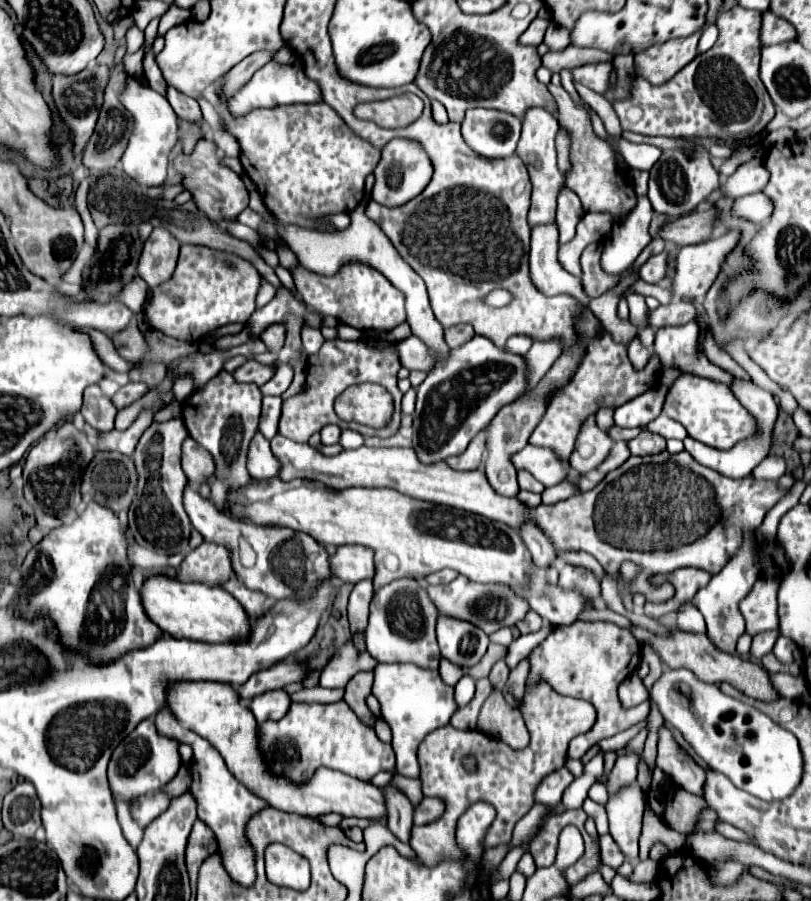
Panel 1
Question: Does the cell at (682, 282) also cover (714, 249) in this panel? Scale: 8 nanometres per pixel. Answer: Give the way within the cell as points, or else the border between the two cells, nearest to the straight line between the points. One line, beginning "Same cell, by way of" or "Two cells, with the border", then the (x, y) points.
Same cell, by way of (684, 282)

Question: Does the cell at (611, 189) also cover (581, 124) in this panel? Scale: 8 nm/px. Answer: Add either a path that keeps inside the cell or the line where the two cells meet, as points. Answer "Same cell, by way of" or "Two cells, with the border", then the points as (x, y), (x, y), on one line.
Same cell, by way of (586, 161)

